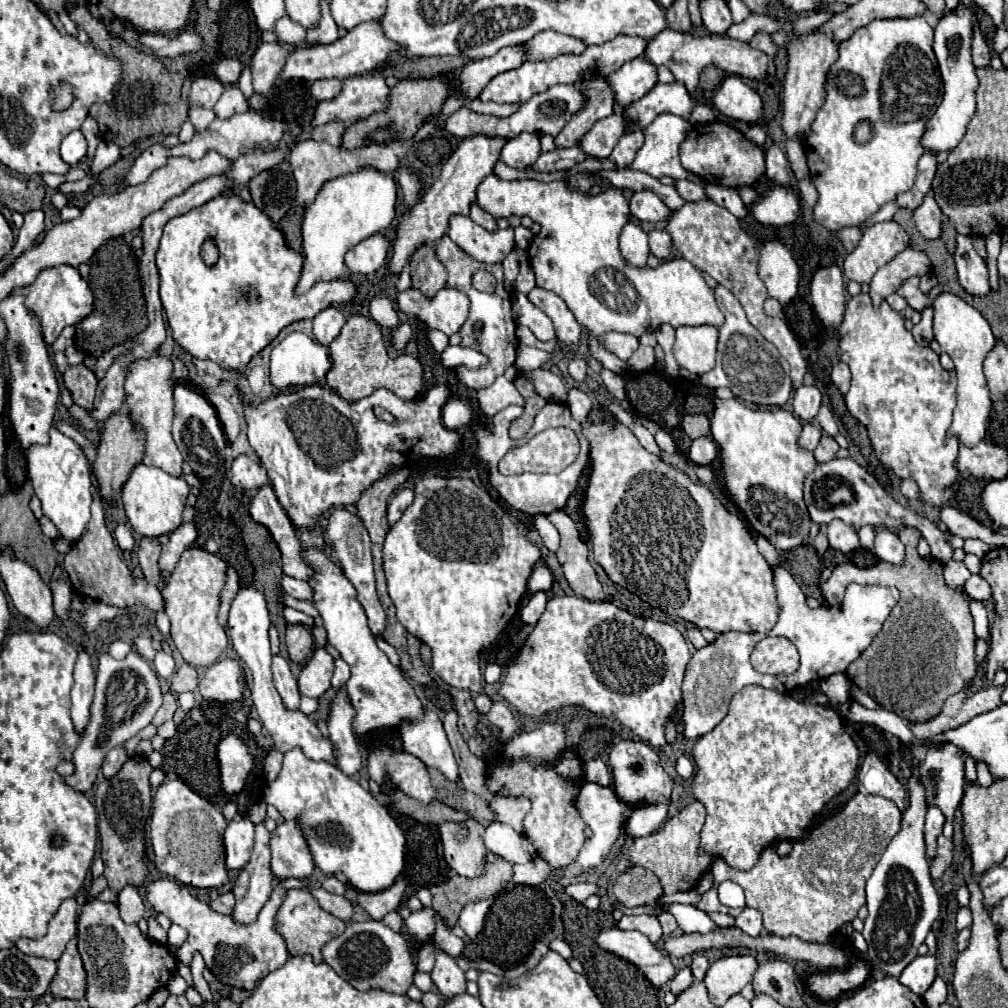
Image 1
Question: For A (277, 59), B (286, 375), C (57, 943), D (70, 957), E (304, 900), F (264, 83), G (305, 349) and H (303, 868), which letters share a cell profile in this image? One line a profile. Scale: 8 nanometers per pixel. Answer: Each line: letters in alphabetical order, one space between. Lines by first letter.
A F
B G
C
D
E
H

